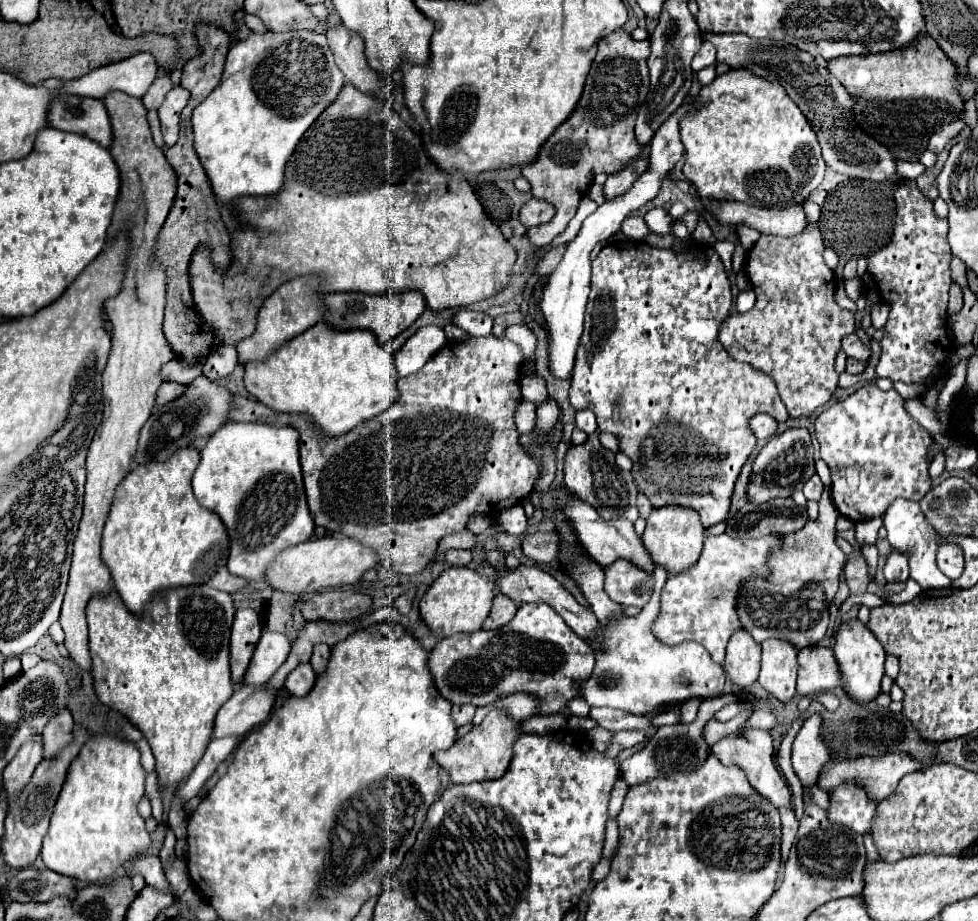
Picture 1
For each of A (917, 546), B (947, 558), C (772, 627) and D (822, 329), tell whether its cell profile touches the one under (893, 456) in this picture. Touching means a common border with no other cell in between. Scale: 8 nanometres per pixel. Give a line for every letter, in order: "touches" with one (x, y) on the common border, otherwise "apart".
A: touches (896, 498)
B: apart
C: touches (833, 499)
D: touches (823, 407)

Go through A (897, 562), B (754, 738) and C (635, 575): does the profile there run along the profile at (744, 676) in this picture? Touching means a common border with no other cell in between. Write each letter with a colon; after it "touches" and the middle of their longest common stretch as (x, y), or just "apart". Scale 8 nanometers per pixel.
A: apart
B: apart
C: apart

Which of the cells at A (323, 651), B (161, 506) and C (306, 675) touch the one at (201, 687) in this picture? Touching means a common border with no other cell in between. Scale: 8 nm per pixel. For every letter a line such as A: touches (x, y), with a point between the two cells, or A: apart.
A: apart
B: touches (153, 599)
C: apart

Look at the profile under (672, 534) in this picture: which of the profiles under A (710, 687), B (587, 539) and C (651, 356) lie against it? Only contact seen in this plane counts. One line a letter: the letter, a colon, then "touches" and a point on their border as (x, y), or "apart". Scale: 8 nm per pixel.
A: touches (662, 568)
B: touches (647, 551)
C: touches (684, 507)

